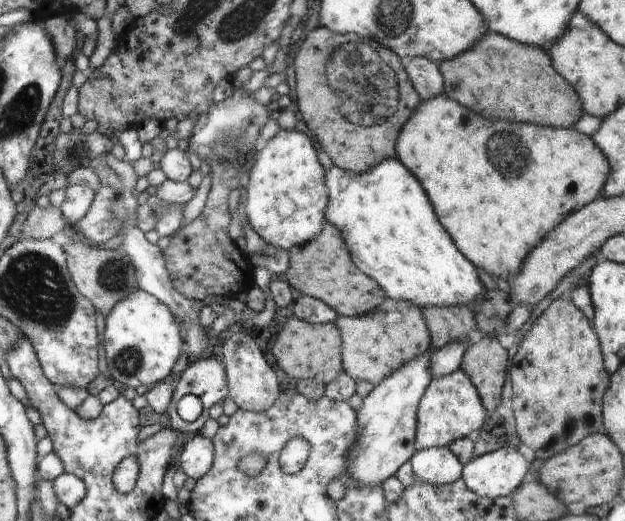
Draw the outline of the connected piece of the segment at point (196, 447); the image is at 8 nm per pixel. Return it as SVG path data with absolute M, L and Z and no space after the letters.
M196 435L181 447L177 463L185 474L198 481L215 462L214 443L203 435Z

